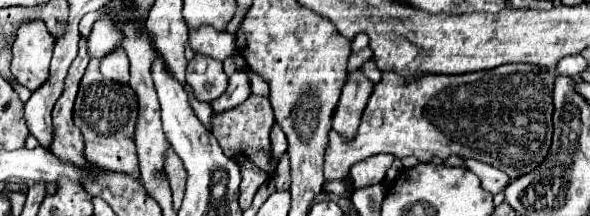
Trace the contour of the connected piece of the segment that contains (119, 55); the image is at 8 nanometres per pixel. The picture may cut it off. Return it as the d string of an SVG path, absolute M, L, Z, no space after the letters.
M115 48L111 54L103 56L101 74L105 78L111 78L111 80L117 80L123 84L129 82L129 58L123 48Z

